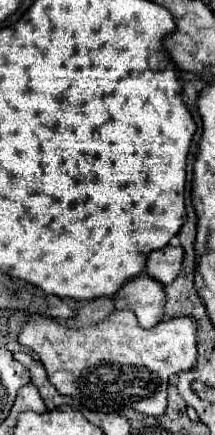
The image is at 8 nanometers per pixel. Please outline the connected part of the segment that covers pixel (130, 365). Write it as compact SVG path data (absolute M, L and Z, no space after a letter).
M113 310L101 322L81 328L67 328L47 316L29 316L21 324L17 340L37 354L59 394L73 396L85 408L107 414L127 408L149 416L163 414L169 376L189 370L197 362L195 320L167 318L145 330L127 310Z

